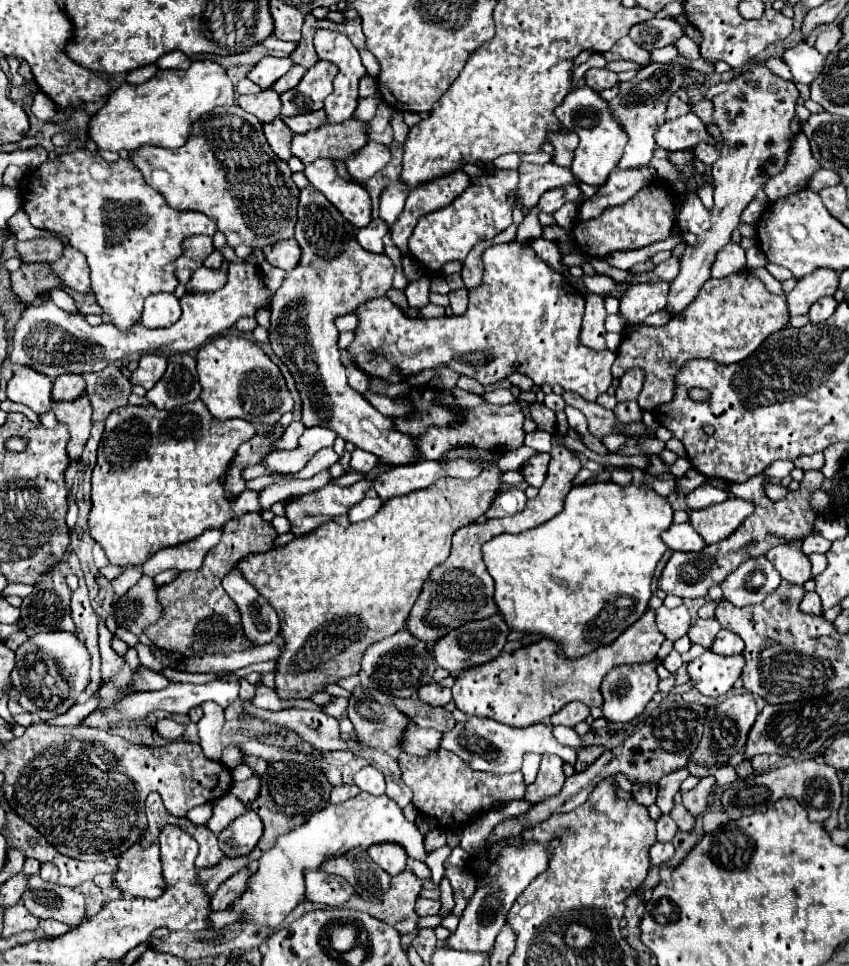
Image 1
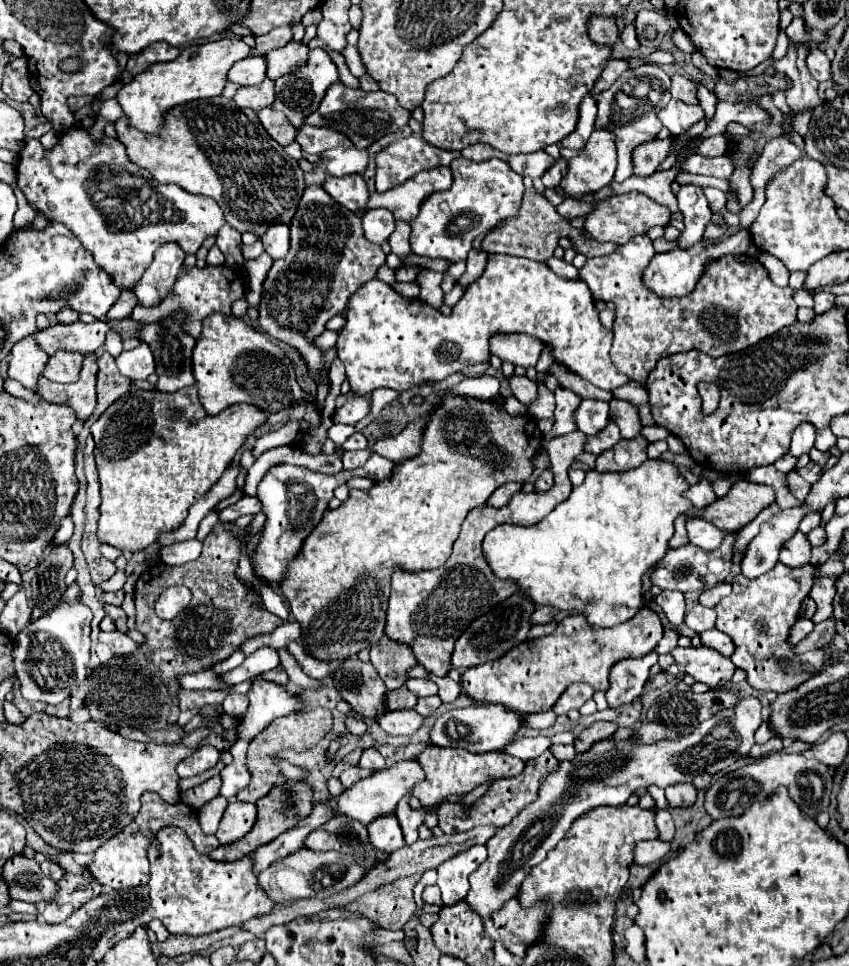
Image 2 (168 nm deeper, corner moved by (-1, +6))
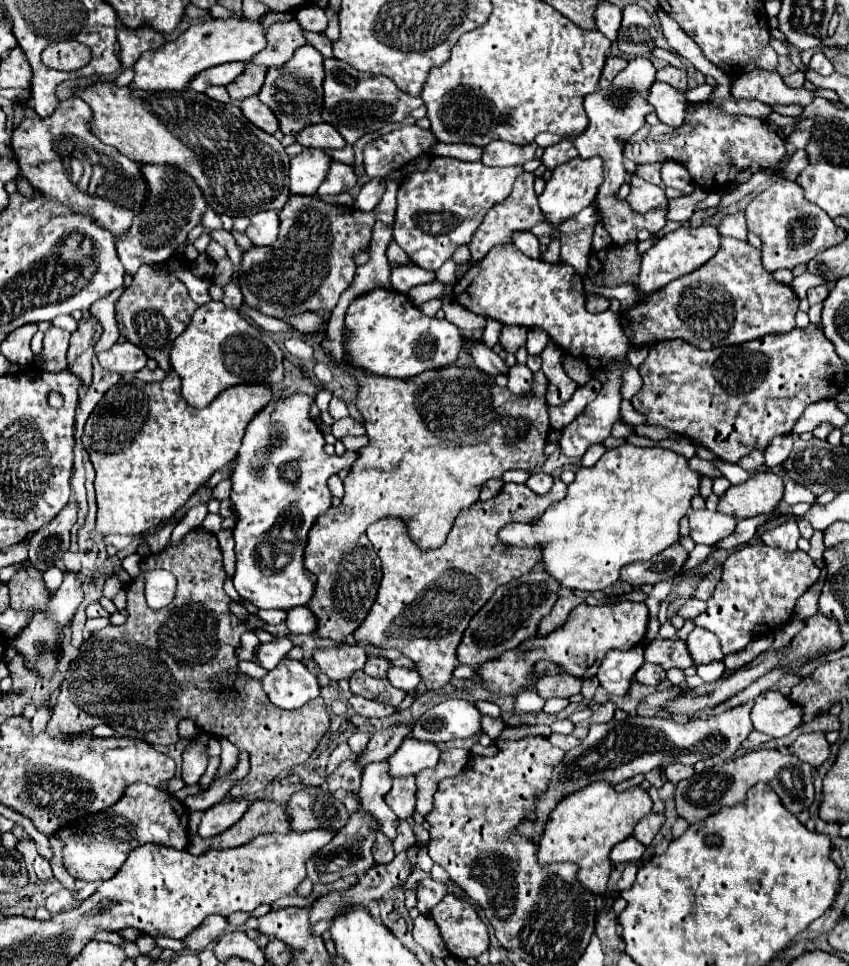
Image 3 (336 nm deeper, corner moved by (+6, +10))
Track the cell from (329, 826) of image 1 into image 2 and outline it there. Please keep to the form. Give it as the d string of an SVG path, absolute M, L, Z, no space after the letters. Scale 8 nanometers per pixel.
M410 759L410 761L402 761L390 769L384 769L382 773L372 773L370 777L366 779L360 779L358 783L354 783L350 789L346 789L342 795L336 795L336 797L328 797L326 799L326 805L328 809L332 811L334 817L338 815L344 815L348 819L354 819L354 821L360 821L362 825L370 825L374 819L380 819L380 817L386 817L386 815L392 815L396 811L396 803L406 797L414 783L422 781L424 779L424 773L422 773L422 767Z

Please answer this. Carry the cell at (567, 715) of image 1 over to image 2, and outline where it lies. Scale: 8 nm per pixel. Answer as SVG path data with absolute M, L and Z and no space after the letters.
M570 685L570 689L566 689L566 693L562 693L562 697L558 699L558 705L554 705L554 713L562 715L568 713L570 709L580 709L590 697L594 695L594 689L590 689L590 685Z

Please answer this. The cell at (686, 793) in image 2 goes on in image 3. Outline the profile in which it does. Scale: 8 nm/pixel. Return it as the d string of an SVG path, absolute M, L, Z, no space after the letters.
M671 763L671 765L665 769L665 773L667 773L667 779L669 779L671 783L679 783L681 779L693 777L695 769L693 769L691 765L683 765L683 763Z

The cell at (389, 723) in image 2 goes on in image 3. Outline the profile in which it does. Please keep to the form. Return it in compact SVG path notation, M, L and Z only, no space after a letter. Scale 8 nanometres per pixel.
M353 695L349 699L349 705L355 709L355 713L359 713L363 717L389 717L389 715L395 713L393 707L379 703L379 701L373 701L373 699L359 697L359 695Z

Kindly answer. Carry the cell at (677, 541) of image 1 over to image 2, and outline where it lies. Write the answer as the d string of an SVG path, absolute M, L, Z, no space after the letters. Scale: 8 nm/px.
M690 517L686 521L686 531L688 531L688 539L692 545L698 545L700 549L712 551L720 545L724 531L718 529L716 525L700 519L700 517Z

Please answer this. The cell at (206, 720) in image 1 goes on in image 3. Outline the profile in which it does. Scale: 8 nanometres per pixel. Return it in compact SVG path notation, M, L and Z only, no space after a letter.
M202 732L199 741L187 745L187 749L183 753L183 781L187 785L195 785L207 769L207 759L209 757L205 753L205 747L207 747L207 741L210 738L210 735Z

